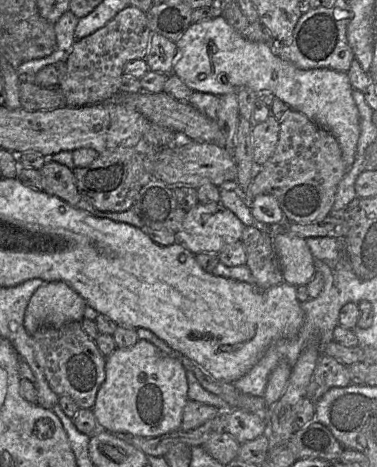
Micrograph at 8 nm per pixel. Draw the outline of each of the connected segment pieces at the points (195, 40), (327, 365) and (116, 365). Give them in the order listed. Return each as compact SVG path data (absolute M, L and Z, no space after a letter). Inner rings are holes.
M221 16L191 23L175 44L177 58L171 74L179 77L190 90L218 97L236 92L242 86L258 94L270 91L291 109L332 134L340 146L346 168L352 166L360 136L360 115L346 72L297 68L273 53L269 45L243 37Z
M321 353L307 387L306 398L315 404L331 388L343 388L350 384L348 367Z
M139 339L127 348L116 348L105 358L105 379L100 385L93 415L99 429L116 435L157 437L180 429L183 409L188 401L186 370L177 355L167 355L152 343Z

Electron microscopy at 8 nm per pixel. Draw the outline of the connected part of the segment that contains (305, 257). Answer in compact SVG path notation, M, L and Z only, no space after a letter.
M280 233L273 237L273 244L284 282L295 287L306 286L316 270L305 239Z

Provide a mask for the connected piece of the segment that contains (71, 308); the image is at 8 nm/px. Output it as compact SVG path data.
M46 282L31 296L24 314L29 335L42 327L61 327L83 319L85 300L67 283Z

